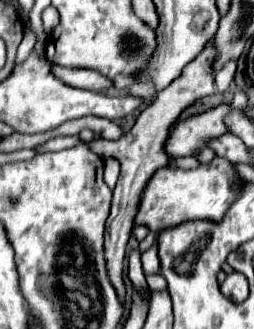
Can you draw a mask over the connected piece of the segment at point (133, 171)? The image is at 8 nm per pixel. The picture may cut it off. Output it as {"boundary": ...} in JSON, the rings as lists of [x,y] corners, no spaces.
{"boundary":[[[210,39],[210,43],[206,45],[206,49],[186,65],[186,69],[182,71],[182,75],[178,79],[174,79],[166,89],[162,89],[154,101],[138,115],[134,127],[118,141],[106,141],[106,139],[98,139],[92,143],[92,149],[96,153],[104,153],[106,157],[114,157],[120,161],[122,171],[118,177],[118,183],[114,187],[114,199],[112,199],[112,209],[110,209],[110,217],[106,221],[106,231],[104,231],[104,257],[106,257],[106,269],[108,269],[108,277],[112,287],[116,289],[120,301],[124,303],[126,299],[126,287],[122,281],[122,269],[124,269],[124,257],[126,257],[126,247],[128,247],[128,239],[130,239],[130,231],[132,231],[132,219],[136,215],[136,207],[138,207],[138,199],[142,195],[142,189],[146,185],[146,181],[154,175],[156,169],[168,165],[168,155],[164,151],[164,143],[168,139],[170,127],[174,125],[174,121],[180,117],[180,113],[194,105],[196,101],[214,95],[214,57],[216,57],[216,47],[214,47],[214,39]]]}

